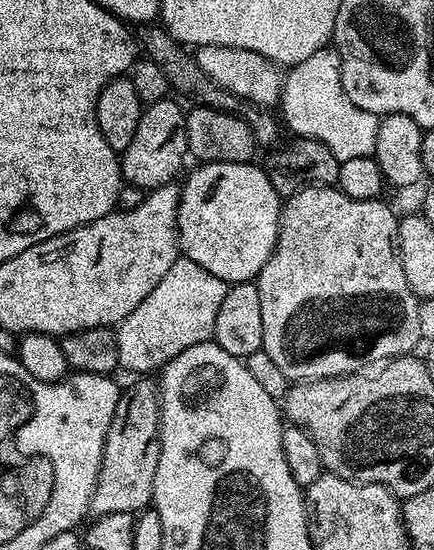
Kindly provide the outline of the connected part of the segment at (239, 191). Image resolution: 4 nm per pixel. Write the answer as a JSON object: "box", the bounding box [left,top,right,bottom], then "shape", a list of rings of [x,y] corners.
{"box":[177,162,282,283],"shape":[[[256,162],[247,163],[201,163],[184,176],[185,183],[180,184],[181,196],[177,210],[177,242],[182,256],[195,265],[203,265],[207,273],[215,273],[224,283],[251,283],[267,265],[271,253],[277,244],[279,221],[281,220],[282,196],[277,194],[275,185],[271,185],[264,166]]]}

